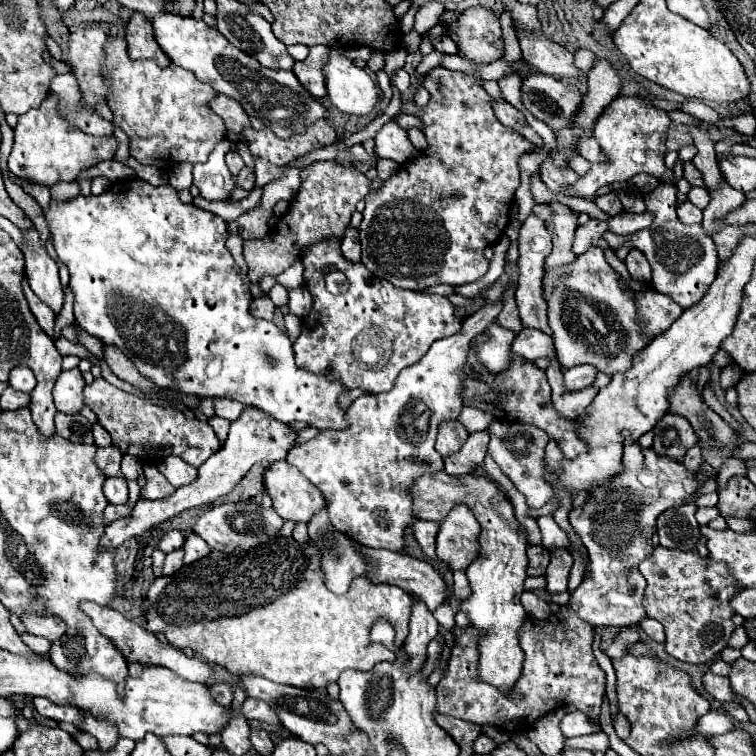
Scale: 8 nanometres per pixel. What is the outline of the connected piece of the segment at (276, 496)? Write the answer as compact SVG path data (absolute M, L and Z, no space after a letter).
M284 460L274 462L264 472L264 486L272 498L274 510L284 520L308 522L314 512L326 506L322 492Z

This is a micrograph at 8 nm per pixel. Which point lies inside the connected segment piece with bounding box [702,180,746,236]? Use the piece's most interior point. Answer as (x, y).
(726, 199)

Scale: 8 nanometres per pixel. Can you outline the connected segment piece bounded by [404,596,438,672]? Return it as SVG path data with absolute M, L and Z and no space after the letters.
M412 596L412 600L414 604L410 614L410 634L404 640L404 650L408 652L406 668L410 672L418 672L424 666L428 642L438 636L438 622L424 602L420 602L416 596Z

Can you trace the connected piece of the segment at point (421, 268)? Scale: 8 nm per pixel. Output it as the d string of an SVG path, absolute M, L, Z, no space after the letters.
M444 66L432 68L424 78L430 102L418 114L430 150L418 160L402 164L392 178L366 196L360 224L362 264L374 276L388 280L396 288L420 292L436 284L462 286L476 282L488 270L484 248L496 244L510 222L512 196L520 184L518 160L534 146L518 138L518 134L504 130L492 110L492 98L480 82L474 74L454 72Z

